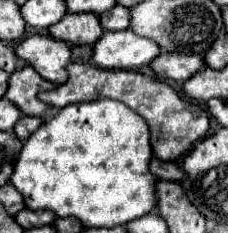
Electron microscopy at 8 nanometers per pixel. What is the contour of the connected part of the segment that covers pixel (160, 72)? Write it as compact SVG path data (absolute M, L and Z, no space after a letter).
M162 53L152 61L152 67L158 77L172 81L186 81L196 71L206 67L200 53Z

